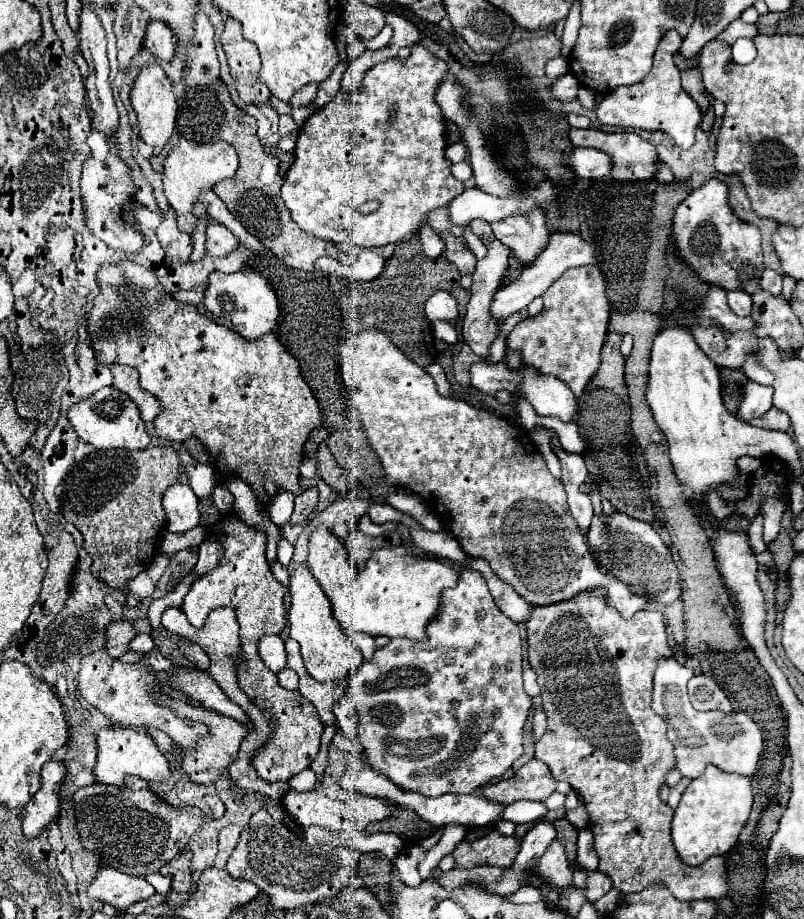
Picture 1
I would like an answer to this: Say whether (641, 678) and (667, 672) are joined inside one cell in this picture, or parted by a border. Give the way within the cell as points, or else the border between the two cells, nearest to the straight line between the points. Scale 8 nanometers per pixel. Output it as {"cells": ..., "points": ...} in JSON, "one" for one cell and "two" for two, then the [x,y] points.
{"cells":"two","points":[[673,659],[659,661],[654,676],[652,700],[654,712],[666,721],[667,737],[672,743],[673,753]]}

